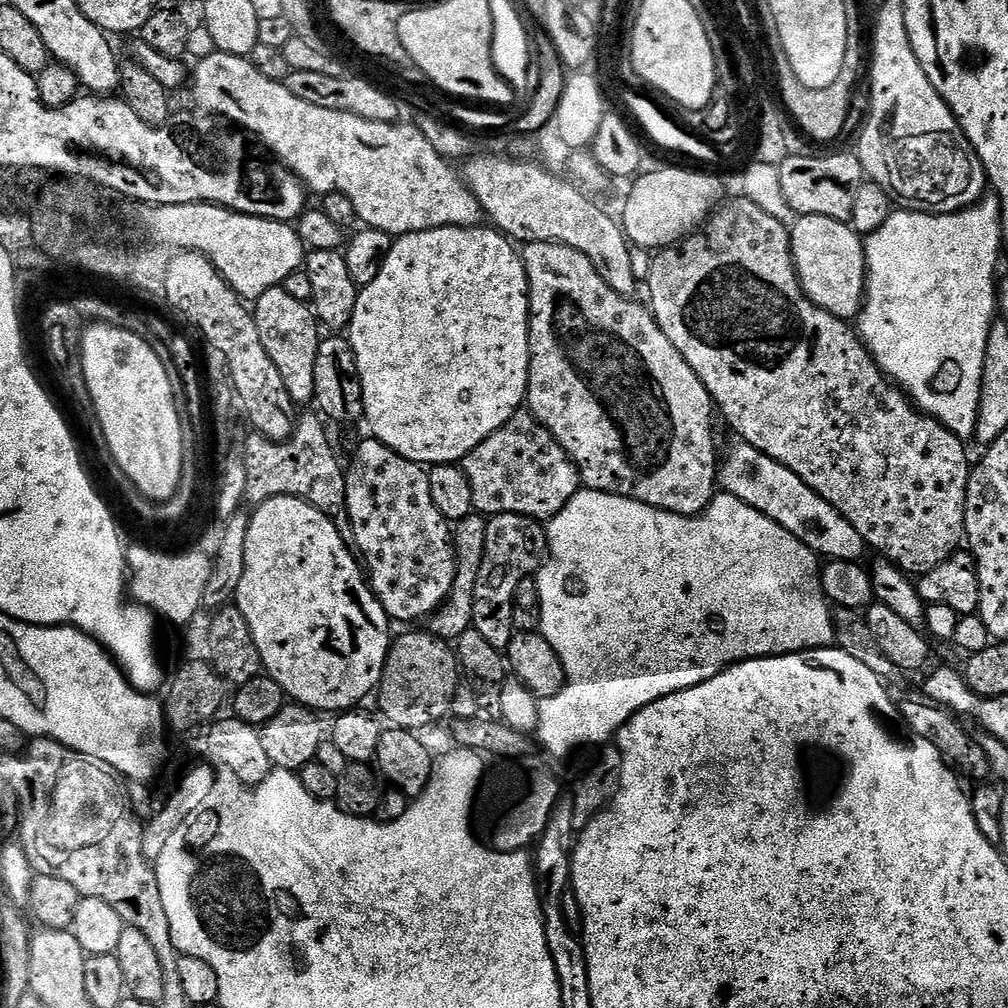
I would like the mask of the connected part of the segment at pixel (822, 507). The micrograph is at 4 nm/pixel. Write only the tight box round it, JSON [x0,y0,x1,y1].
[718,442,866,562]

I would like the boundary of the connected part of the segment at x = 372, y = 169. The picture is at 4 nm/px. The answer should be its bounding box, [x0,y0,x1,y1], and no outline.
[190,51,482,238]

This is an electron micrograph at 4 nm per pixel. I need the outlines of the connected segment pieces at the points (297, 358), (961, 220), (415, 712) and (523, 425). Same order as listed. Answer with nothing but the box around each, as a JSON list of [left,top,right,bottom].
[[254,286,322,405],[858,194,1002,438],[378,630,462,730],[462,410,582,522]]

